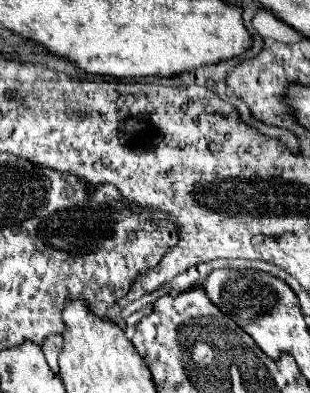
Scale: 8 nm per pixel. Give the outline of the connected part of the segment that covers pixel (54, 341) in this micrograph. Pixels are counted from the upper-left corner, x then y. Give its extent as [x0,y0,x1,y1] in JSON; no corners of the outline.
[42,335,62,373]

